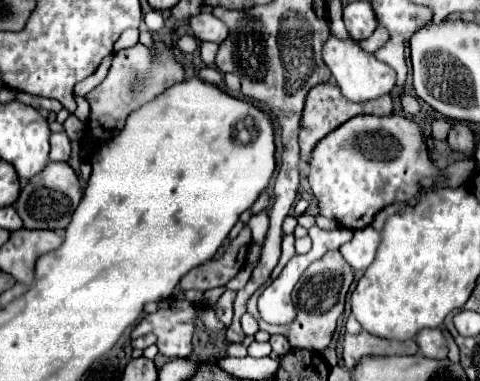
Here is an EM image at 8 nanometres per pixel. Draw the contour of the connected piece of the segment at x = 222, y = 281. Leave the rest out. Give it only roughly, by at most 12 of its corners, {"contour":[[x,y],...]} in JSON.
{"contour":[[250,226],[210,260],[180,280],[182,290],[226,286],[244,266]]}

